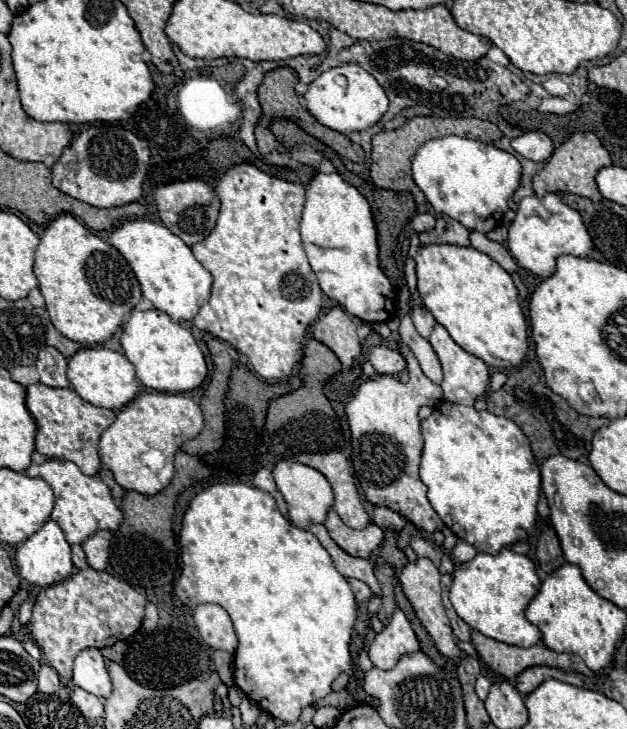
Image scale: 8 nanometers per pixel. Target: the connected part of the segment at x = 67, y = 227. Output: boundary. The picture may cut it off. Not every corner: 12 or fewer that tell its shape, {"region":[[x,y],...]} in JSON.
{"region":[[72,214],[34,274],[54,328],[108,340],[142,298],[122,254]]}

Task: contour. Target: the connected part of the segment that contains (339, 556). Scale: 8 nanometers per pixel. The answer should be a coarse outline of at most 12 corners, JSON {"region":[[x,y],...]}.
{"region":[[322,524],[310,532],[326,548],[334,568],[346,578],[358,578],[380,596],[376,578],[366,578],[366,560],[354,558],[328,536]]}

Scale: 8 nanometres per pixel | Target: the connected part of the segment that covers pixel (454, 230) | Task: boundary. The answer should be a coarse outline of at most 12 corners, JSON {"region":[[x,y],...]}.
{"region":[[442,214],[434,230],[420,234],[422,244],[470,246],[470,232]]}

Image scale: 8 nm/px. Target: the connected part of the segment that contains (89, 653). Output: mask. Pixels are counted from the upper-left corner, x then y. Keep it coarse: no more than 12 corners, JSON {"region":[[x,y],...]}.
{"region":[[98,648],[76,656],[72,682],[94,696],[110,696]]}

